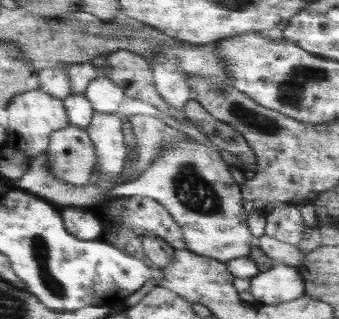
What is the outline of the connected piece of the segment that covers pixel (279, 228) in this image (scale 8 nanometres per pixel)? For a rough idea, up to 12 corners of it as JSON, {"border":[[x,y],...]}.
{"border":[[295,204],[266,214],[264,234],[299,246],[304,219]]}

